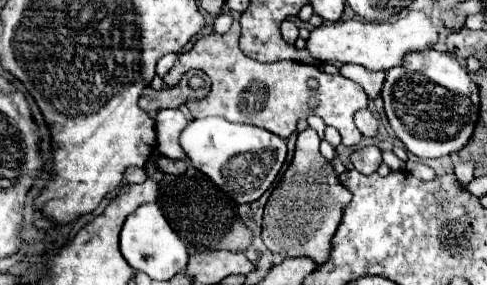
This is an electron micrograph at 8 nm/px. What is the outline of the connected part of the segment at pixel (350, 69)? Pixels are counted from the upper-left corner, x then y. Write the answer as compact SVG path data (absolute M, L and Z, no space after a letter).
M343 64L339 72L345 78L361 85L371 99L381 93L381 85L386 77L385 71L369 71L369 69L356 64Z

